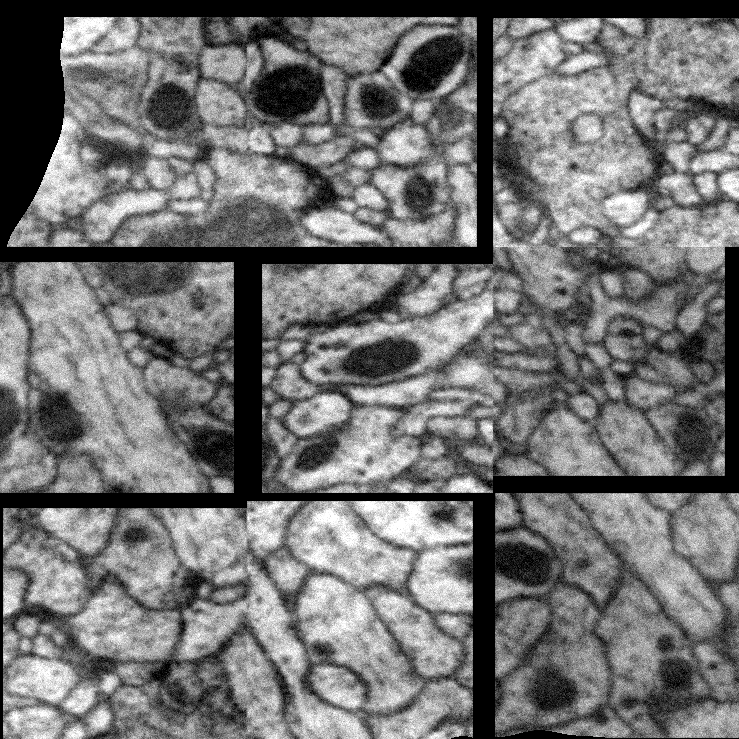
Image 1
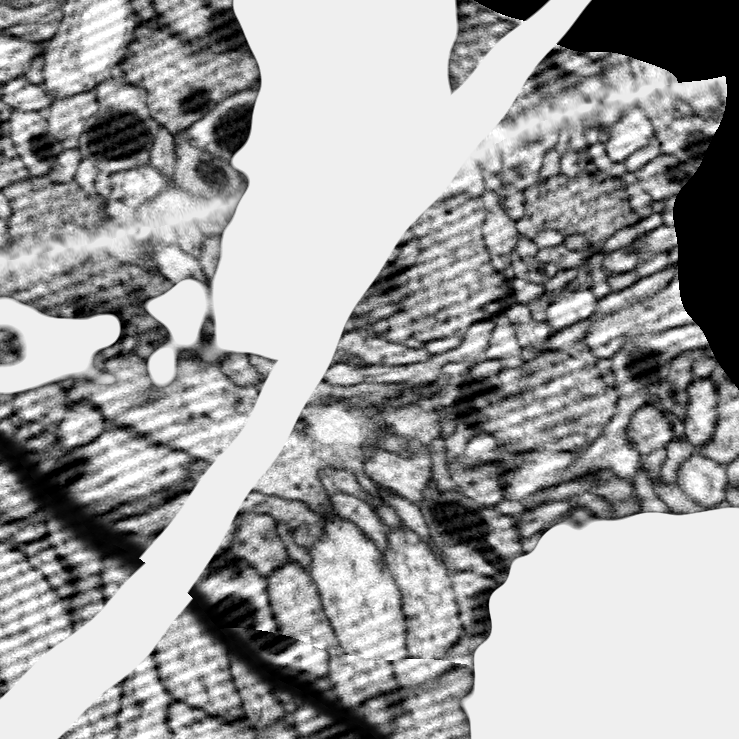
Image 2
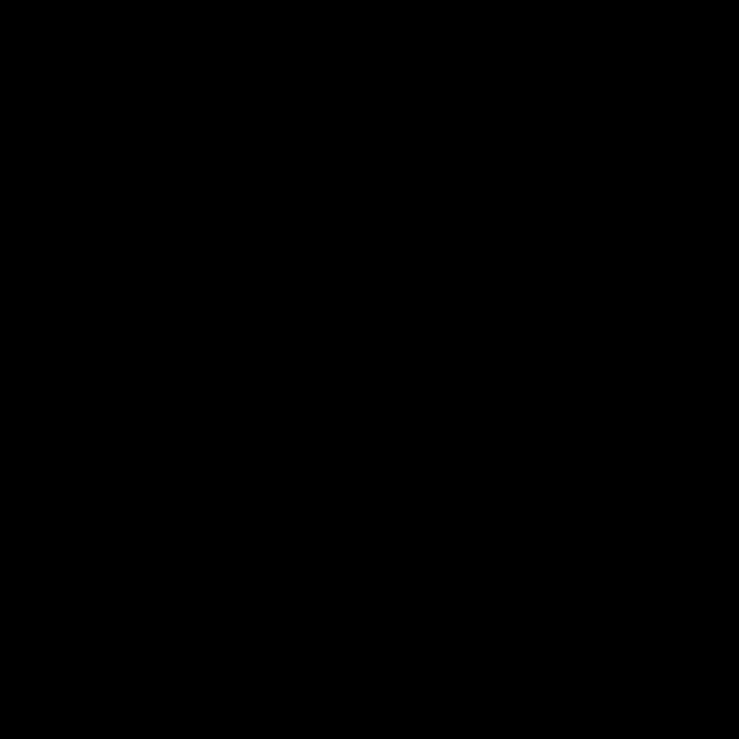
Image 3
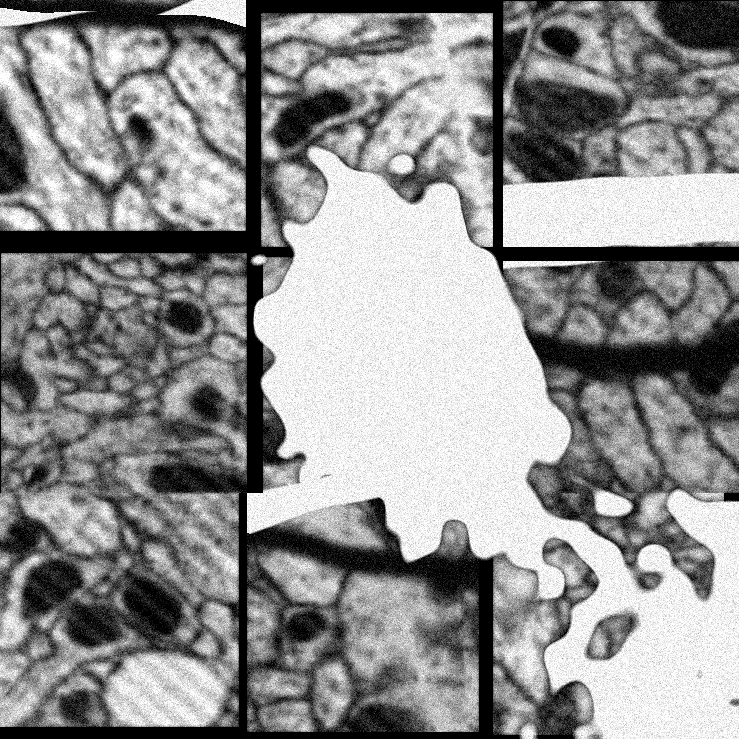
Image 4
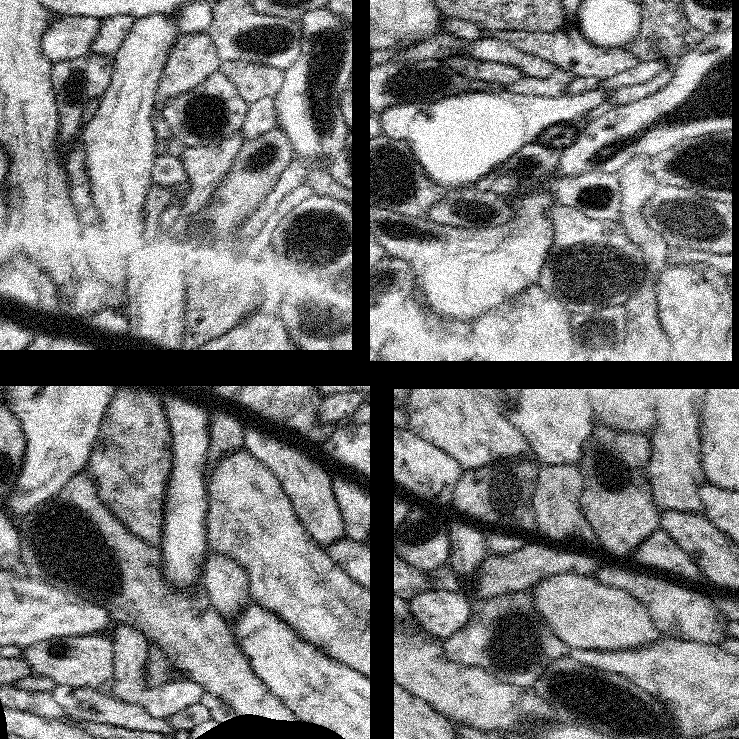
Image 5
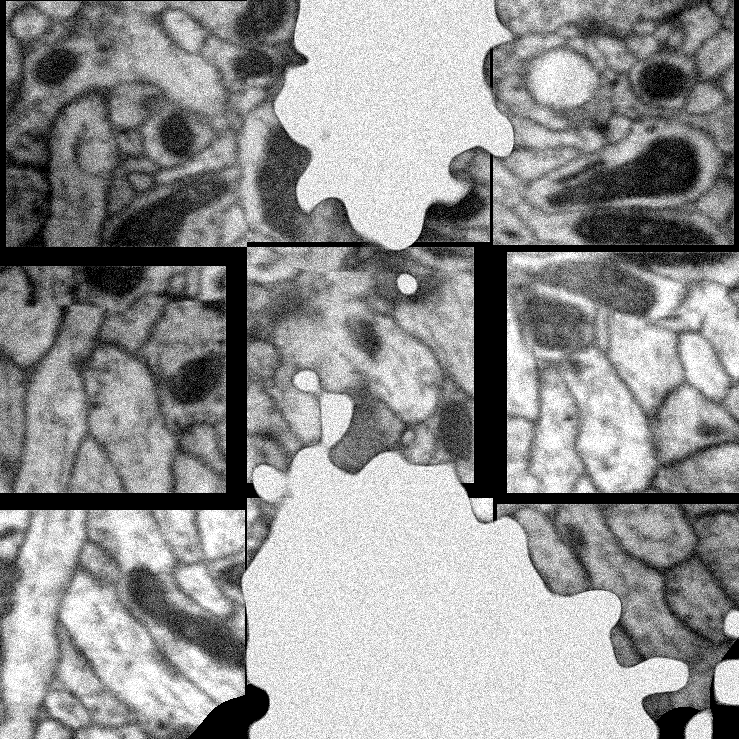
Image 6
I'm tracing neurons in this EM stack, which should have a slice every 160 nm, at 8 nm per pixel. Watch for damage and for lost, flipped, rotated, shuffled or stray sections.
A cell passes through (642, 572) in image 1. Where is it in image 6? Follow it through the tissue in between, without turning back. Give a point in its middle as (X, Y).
(402, 371)

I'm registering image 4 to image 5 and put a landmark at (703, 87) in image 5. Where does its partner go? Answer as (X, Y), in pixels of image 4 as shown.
(160, 407)

